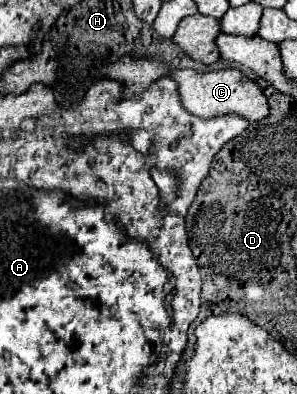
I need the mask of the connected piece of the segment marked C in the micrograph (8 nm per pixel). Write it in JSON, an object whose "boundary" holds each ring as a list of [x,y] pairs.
{"boundary":[[[178,69],[172,71],[170,77],[178,83],[182,105],[200,119],[210,119],[222,113],[242,113],[250,121],[262,121],[270,115],[270,105],[258,83],[248,79],[238,69],[220,69],[208,73],[198,73],[194,69]]]}

